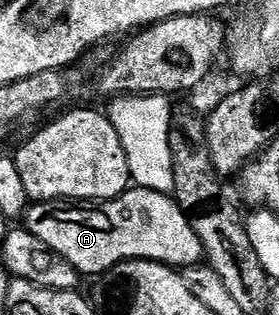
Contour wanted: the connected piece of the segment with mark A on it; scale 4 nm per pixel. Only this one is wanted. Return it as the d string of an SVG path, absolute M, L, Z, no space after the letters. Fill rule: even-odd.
M135 186L113 200L33 203L26 213L26 227L34 238L42 238L50 250L62 254L62 258L66 258L84 278L103 277L111 268L127 260L151 260L153 264L167 264L175 270L192 268L204 260L202 242L175 199L167 192Z

